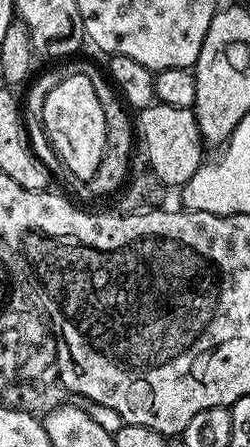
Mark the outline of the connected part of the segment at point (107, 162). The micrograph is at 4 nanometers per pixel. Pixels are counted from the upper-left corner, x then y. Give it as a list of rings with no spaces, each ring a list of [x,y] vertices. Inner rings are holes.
[[[66,60],[58,64],[50,64],[47,70],[39,69],[36,77],[29,83],[28,89],[37,96],[45,96],[60,80],[67,74],[79,74],[88,76],[88,81],[92,83],[92,88],[96,92],[96,97],[100,99],[100,108],[104,108],[104,157],[100,159],[100,168],[96,168],[96,176],[92,176],[88,183],[88,189],[98,198],[106,198],[117,195],[122,187],[126,185],[131,177],[130,157],[136,154],[136,126],[132,121],[132,114],[124,105],[119,93],[114,89],[109,77],[102,74],[90,62],[74,62],[78,60]],[[62,66],[62,70],[60,67]],[[38,78],[38,79],[37,79]]]

